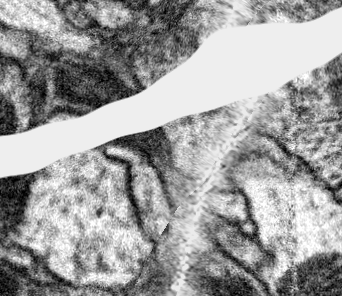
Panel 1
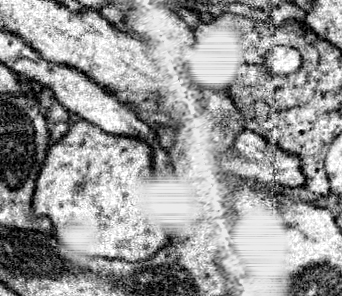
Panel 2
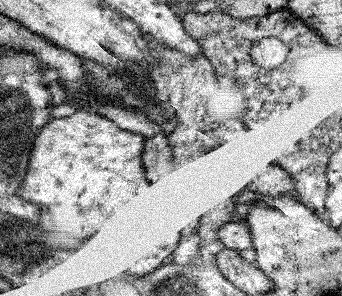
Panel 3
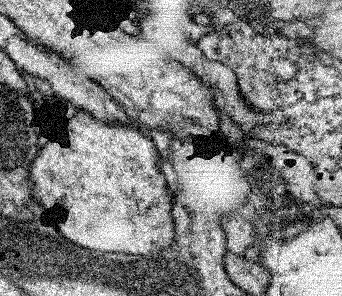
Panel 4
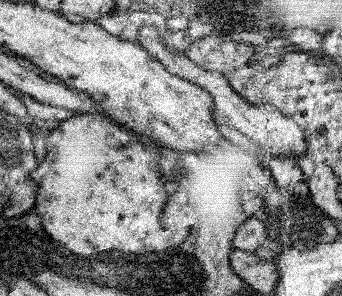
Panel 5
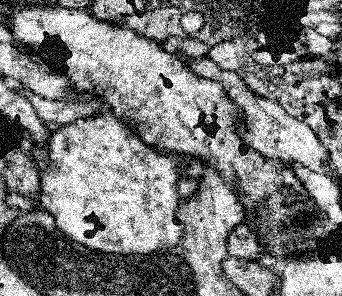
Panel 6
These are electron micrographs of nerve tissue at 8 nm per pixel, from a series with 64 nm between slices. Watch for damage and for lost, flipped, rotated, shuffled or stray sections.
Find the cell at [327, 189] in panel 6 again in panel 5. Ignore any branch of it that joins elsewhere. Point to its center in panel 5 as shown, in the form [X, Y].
[322, 186]

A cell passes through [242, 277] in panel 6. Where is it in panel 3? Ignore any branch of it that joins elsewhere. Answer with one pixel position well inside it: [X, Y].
[246, 275]

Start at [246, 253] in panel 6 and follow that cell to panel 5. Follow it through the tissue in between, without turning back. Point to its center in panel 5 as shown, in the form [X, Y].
[250, 236]

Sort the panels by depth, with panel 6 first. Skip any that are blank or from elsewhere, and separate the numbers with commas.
6, 5, 4, 2, 3, 1

